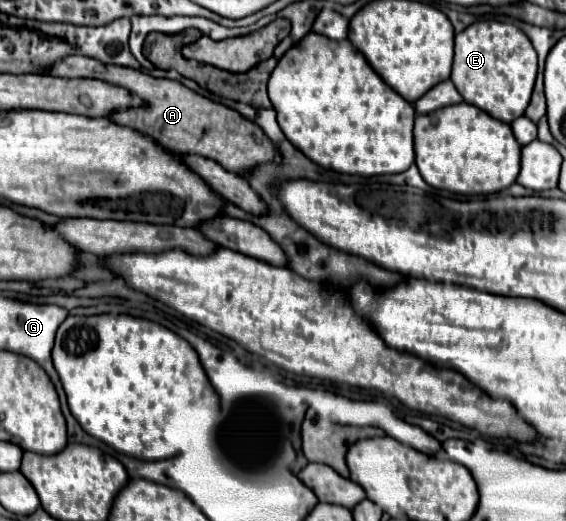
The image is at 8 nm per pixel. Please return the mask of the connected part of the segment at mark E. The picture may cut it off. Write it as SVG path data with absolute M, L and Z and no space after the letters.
M477 21L455 35L455 61L451 81L463 99L491 117L511 123L521 117L529 105L537 77L537 53L529 37L511 23Z

